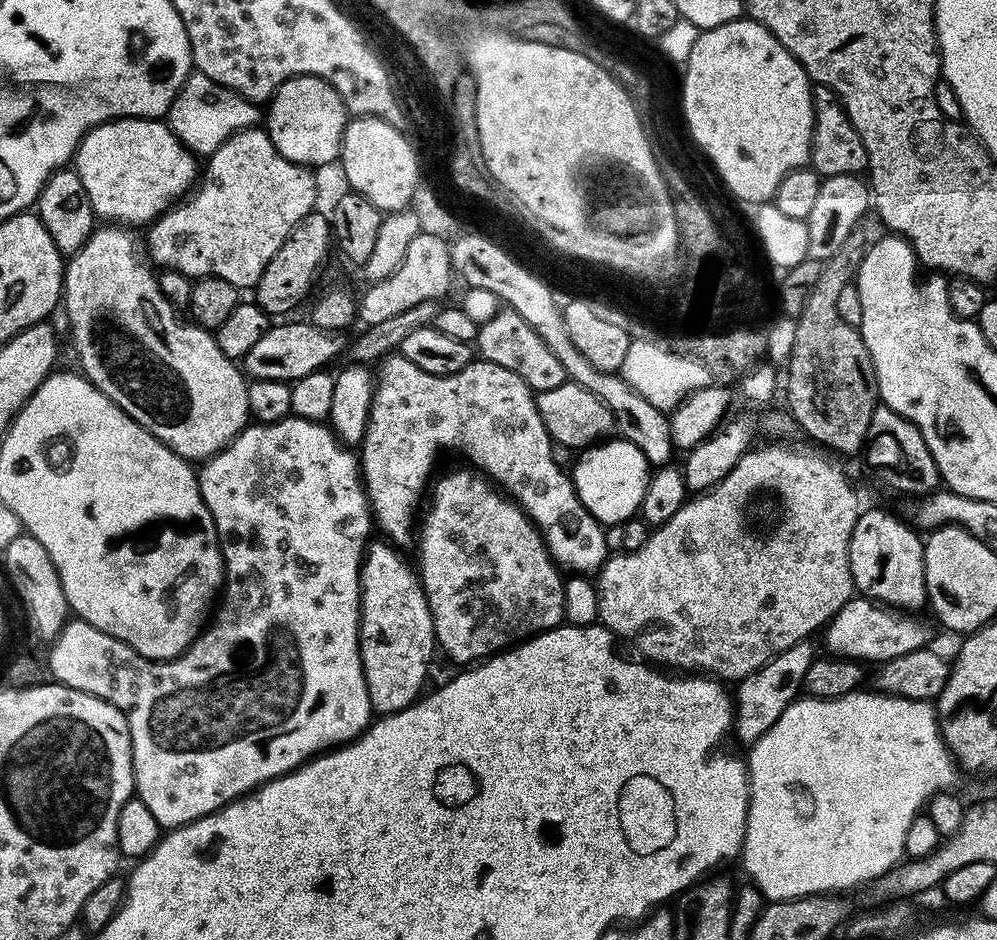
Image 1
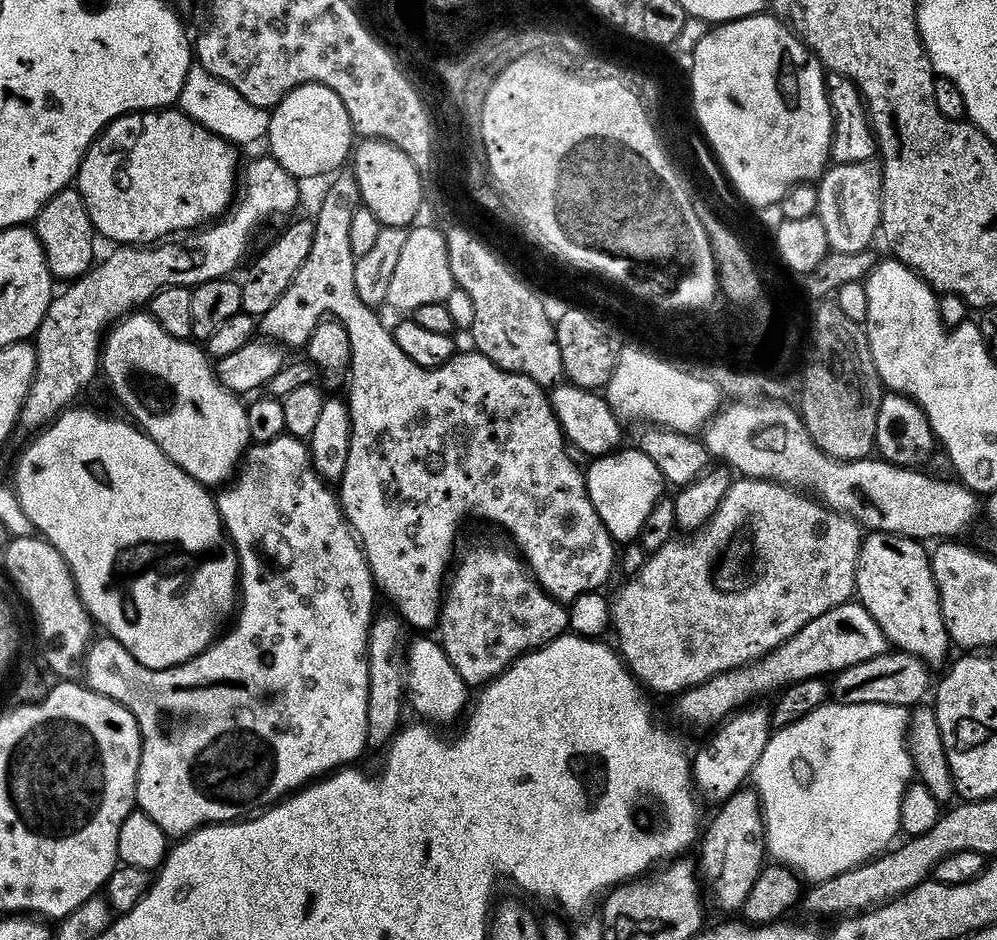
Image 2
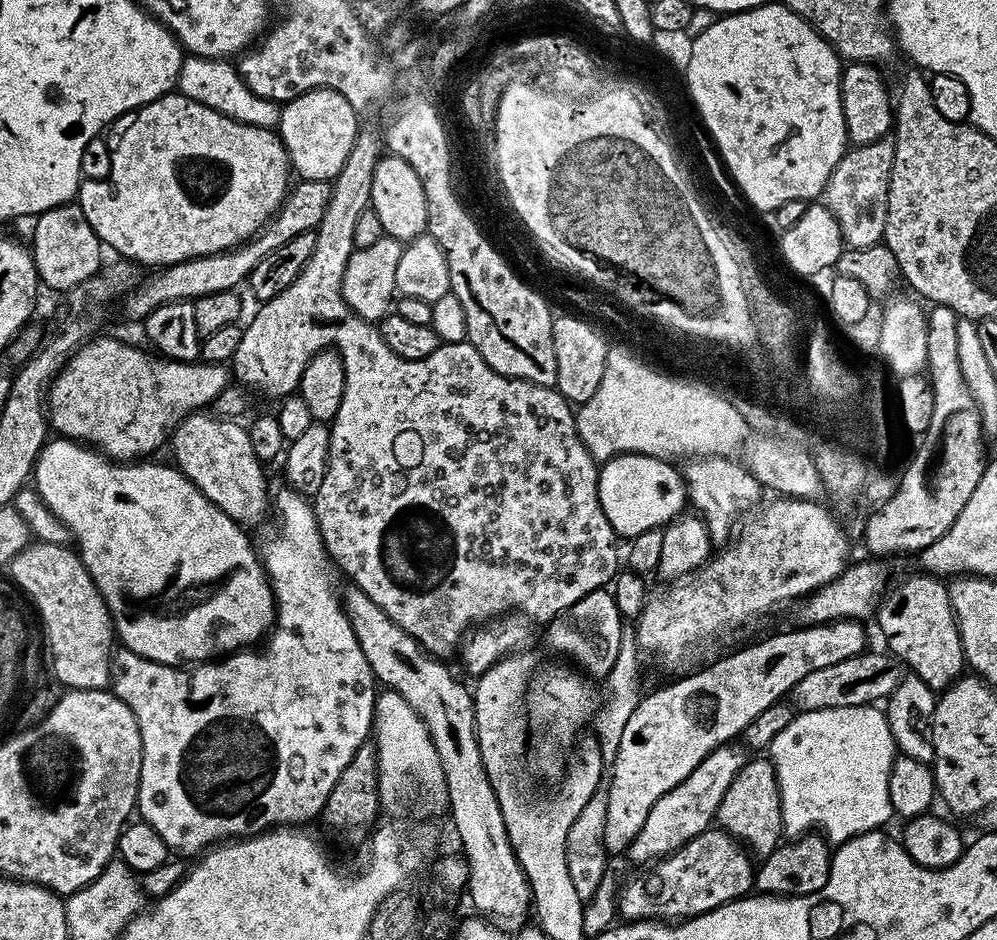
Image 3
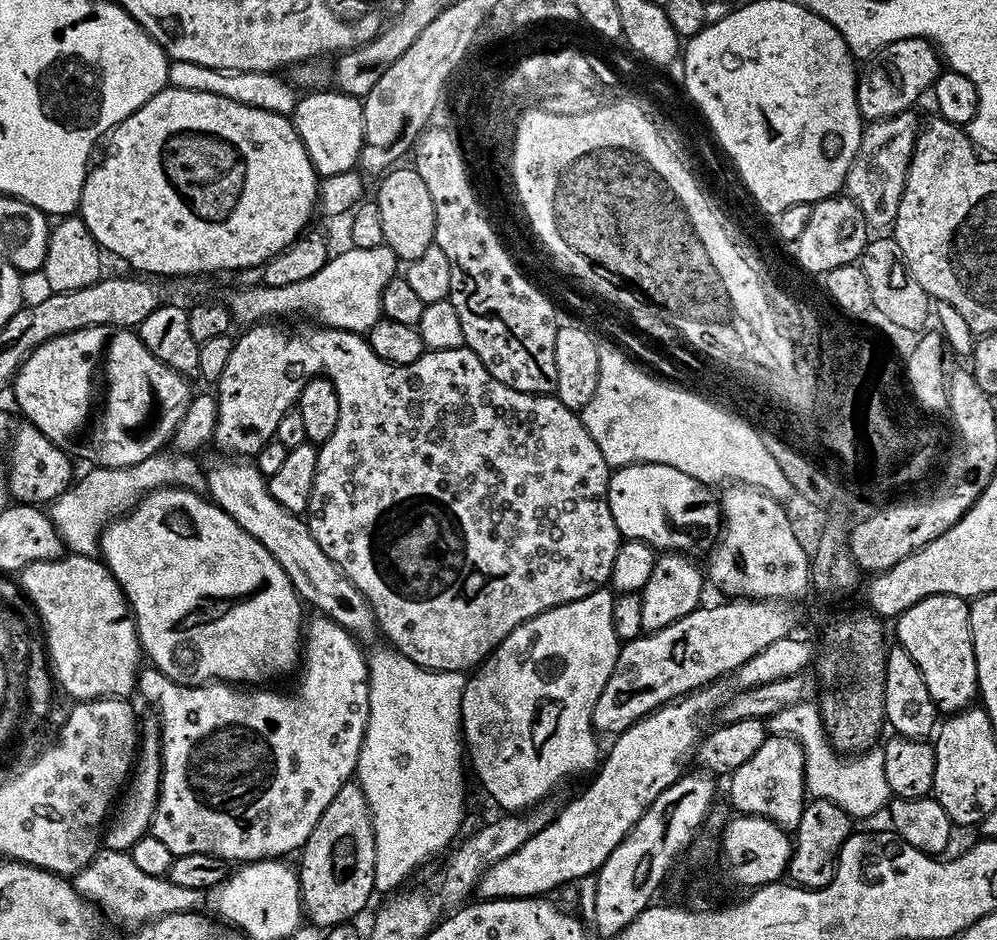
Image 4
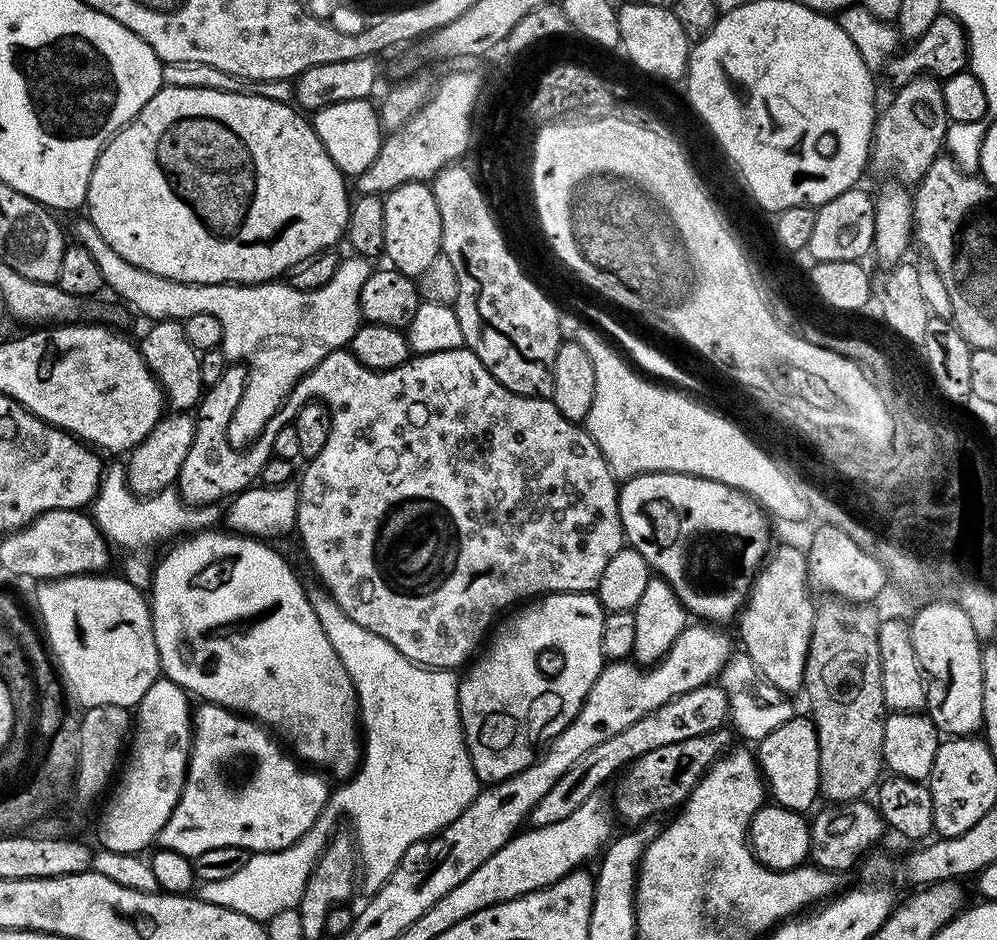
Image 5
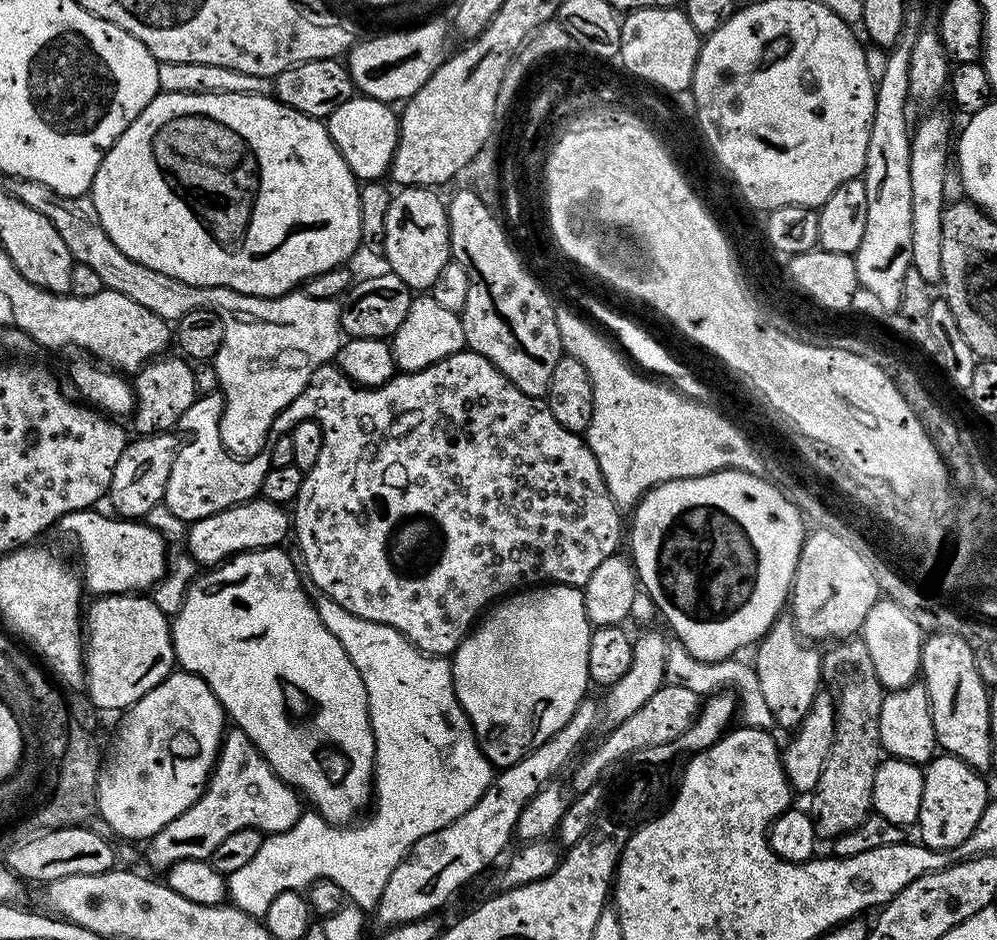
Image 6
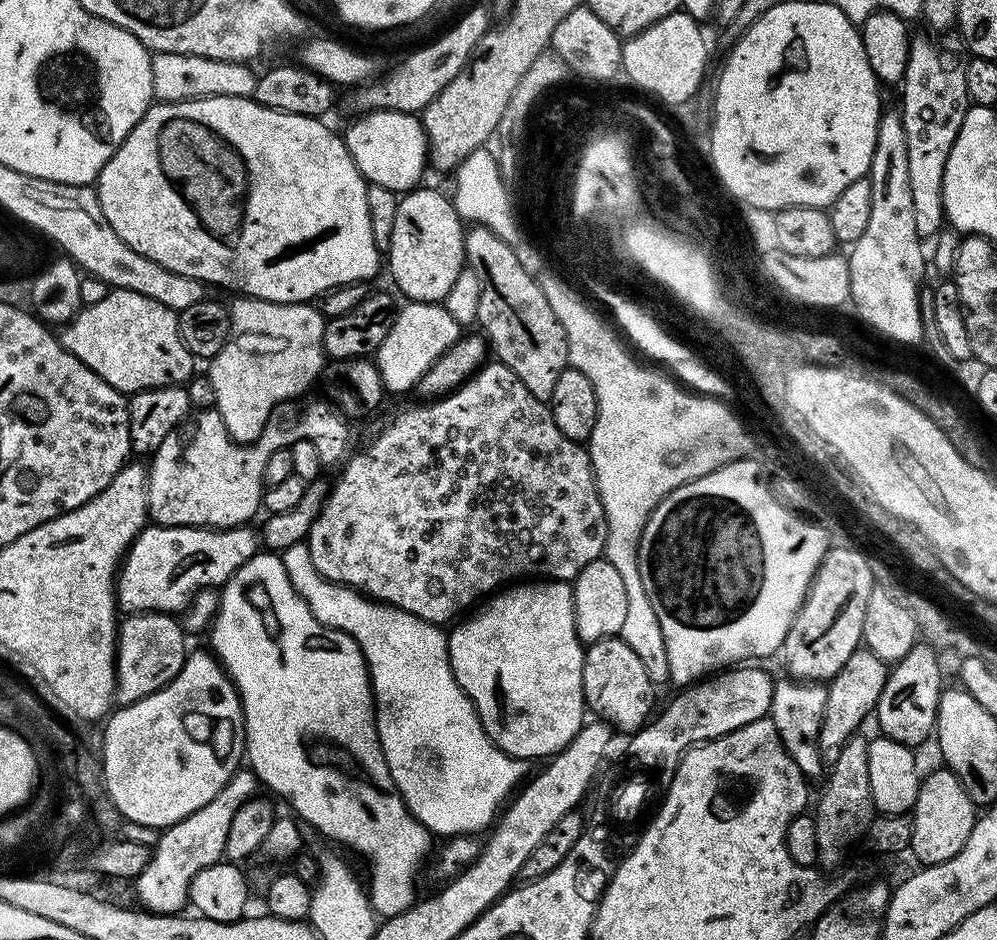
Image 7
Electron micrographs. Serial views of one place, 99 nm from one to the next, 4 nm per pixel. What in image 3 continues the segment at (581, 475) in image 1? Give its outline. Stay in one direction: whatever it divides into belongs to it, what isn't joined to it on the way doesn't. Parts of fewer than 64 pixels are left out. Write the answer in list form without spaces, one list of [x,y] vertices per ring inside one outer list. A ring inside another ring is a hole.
[[[630,452],[613,456],[599,465],[598,498],[617,537],[631,538],[651,528],[663,529],[685,511],[689,503],[681,469],[659,456]]]

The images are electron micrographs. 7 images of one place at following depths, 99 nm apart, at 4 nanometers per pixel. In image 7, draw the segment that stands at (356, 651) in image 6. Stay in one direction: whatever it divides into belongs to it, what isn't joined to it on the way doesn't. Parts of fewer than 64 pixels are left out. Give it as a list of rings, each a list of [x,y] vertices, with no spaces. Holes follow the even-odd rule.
[[[307,543],[290,546],[282,552],[282,559],[294,590],[306,602],[306,606],[310,606],[310,614],[314,614],[316,621],[328,628],[347,632],[364,655],[368,678],[372,681],[380,749],[394,786],[408,811],[422,827],[440,838],[480,834],[485,827],[484,832],[497,819],[513,789],[521,783],[520,775],[524,772],[525,761],[507,756],[504,749],[497,748],[488,736],[480,715],[474,710],[472,699],[458,686],[456,675],[452,673],[445,629],[419,620],[417,616],[394,608],[391,604],[369,600],[345,584],[336,584],[318,574]]]

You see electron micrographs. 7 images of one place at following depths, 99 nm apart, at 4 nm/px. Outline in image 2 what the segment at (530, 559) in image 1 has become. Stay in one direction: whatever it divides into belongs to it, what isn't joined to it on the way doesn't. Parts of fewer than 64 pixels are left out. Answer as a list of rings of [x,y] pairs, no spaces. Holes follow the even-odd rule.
[[[476,544],[473,548],[466,549],[464,553],[461,551],[442,593],[438,643],[444,647],[450,666],[458,670],[458,674],[469,686],[483,686],[488,681],[496,679],[518,657],[541,648],[551,640],[557,640],[570,628],[568,608],[553,598],[532,577],[527,563],[518,555],[517,549],[505,544]]]

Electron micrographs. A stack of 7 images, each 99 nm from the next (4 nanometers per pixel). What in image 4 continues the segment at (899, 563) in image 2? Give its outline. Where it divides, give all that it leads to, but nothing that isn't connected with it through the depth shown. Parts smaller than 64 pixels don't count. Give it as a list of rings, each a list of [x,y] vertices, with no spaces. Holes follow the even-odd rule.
[[[927,596],[894,620],[895,643],[904,648],[920,668],[930,698],[940,714],[963,712],[978,696],[978,666],[974,658],[968,606],[969,601],[962,596]]]

